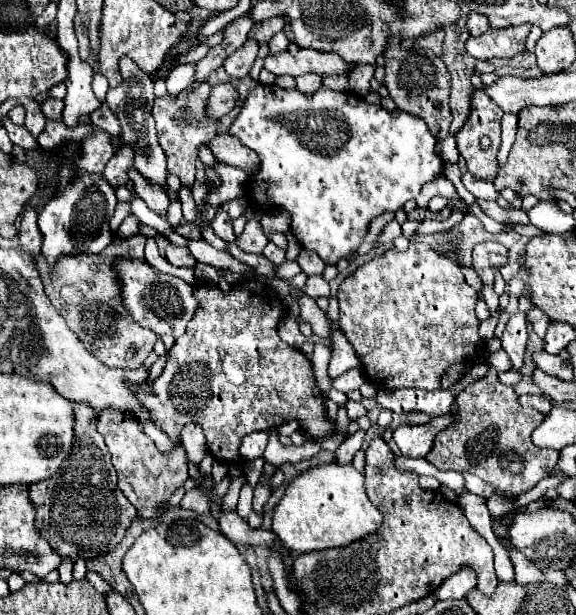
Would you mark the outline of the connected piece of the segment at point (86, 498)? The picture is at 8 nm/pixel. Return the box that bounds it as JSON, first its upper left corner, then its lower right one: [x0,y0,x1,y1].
[30,404,138,558]

